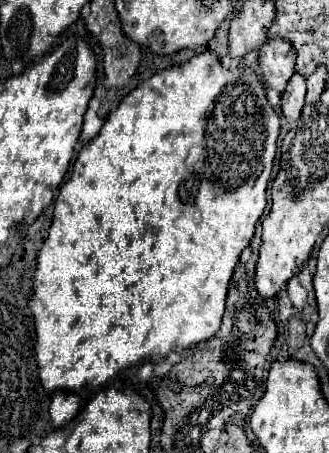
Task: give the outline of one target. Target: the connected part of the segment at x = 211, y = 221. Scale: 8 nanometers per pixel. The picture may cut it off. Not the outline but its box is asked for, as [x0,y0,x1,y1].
[31,50,281,394]

